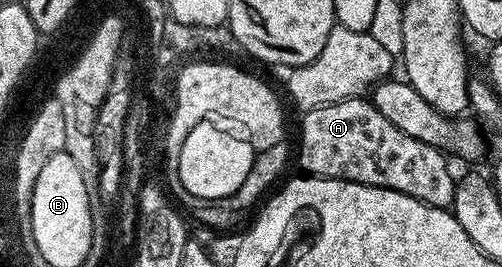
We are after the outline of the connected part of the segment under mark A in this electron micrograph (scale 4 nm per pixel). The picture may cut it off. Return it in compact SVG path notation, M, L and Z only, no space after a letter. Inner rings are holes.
M372 99L321 105L306 111L301 118L301 164L309 176L390 188L436 208L448 209L452 205L455 176L449 173L450 161L445 153L419 142L419 138L411 138L411 134L403 134L399 126L387 122L375 110Z

